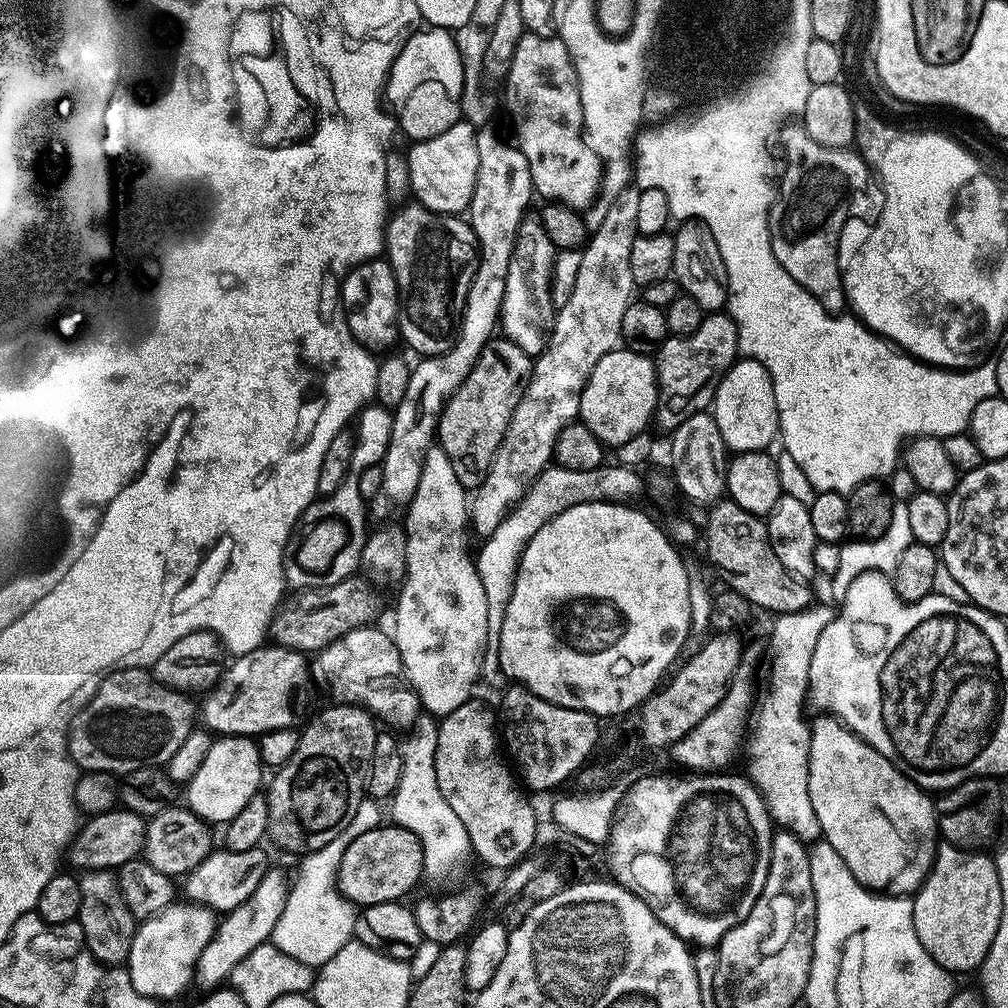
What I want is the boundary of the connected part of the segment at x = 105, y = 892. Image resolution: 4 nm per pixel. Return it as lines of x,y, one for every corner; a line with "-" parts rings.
111,871
84,872
79,877
82,886
82,906
78,923
82,926
86,946
93,958
105,966
124,966
128,963
130,946
138,927
138,921
125,907

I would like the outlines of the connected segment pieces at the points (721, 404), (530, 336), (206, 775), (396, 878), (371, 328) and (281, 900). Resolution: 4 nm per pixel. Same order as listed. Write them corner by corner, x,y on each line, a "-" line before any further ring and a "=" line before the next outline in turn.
737,359
728,369
712,400
710,415
715,418
718,434
722,434
724,447
729,453
762,452
771,449
772,439
780,430
778,406
774,402
774,386
766,366
757,360
=
525,215
524,221
518,226
518,234
514,242
514,254
510,254
510,270
506,274
506,294
500,311
500,324
502,325
502,332
504,328
503,335
507,339
513,340
526,355
533,358
544,353
544,348
548,344
548,337
552,331
554,305
552,303
551,283
557,251
554,242
550,242
550,237
546,235
539,215
=
220,736
213,739
210,750
202,766
198,766
198,774
188,781
187,807
194,815
212,826
229,824
260,791
260,745
251,736
=
388,822
359,835
347,847
337,872
336,885
341,895
356,906
403,901
404,895
424,876
422,842
410,830
=
387,259
367,260
353,268
340,285
340,297
344,300
344,310
348,313
348,325
359,344
369,350
388,348
398,340
400,318
400,291
=
276,866
269,867
262,882
258,882
258,890
254,890
254,894
246,898
246,902
242,902
219,921
216,932
206,944
206,949
199,955
197,964
196,976
198,980
203,981
204,989
213,989
227,981
238,962
246,958
255,947
271,941
274,926
277,925
286,904
289,885
289,877
284,877
282,869

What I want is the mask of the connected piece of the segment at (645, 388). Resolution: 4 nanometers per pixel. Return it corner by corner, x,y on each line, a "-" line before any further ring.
617,348
604,354
591,371
579,398
578,418
606,448
618,450
648,428
658,407
659,387
655,361
645,353

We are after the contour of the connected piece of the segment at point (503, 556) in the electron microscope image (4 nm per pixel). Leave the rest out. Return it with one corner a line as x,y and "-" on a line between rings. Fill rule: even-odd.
620,462
601,466
594,470
566,470
559,466
549,466
540,473
536,483
529,488
527,495
494,530
492,536
483,541
480,556
475,557
476,572
482,578
482,590
486,590
488,603
488,645
484,647
483,675
501,675
500,670
500,627
506,614
506,606
510,602
510,594
514,590
514,578
520,565
520,555
524,547
558,514
570,510
570,506
593,504
599,500
605,502
628,502
631,496
642,492
642,476
635,472
635,467
625,466

